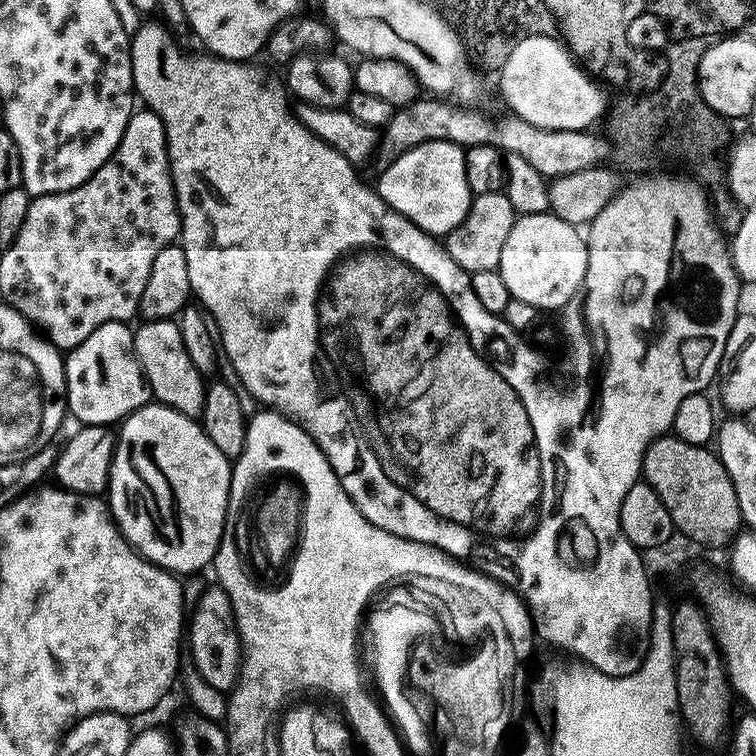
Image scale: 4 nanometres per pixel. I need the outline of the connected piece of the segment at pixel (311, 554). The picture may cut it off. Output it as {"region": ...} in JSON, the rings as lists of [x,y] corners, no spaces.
{"region":[[[257,411],[256,415],[247,421],[246,446],[232,464],[228,518],[236,516],[236,507],[240,505],[240,495],[244,493],[244,488],[252,488],[252,483],[263,472],[272,472],[272,468],[292,468],[292,472],[300,472],[300,476],[304,476],[304,484],[308,484],[308,529],[302,534],[303,551],[300,560],[286,579],[280,582],[285,584],[254,586],[254,583],[250,582],[250,594],[244,600],[235,600],[232,604],[240,630],[242,665],[238,685],[227,697],[226,704],[242,704],[242,698],[248,688],[262,688],[256,702],[256,710],[252,714],[252,732],[256,732],[260,740],[260,728],[265,728],[269,733],[273,731],[278,720],[276,704],[280,704],[280,700],[284,700],[288,692],[296,692],[296,688],[305,686],[328,687],[346,701],[351,722],[374,726],[382,714],[381,705],[376,700],[364,697],[364,692],[360,692],[359,686],[354,682],[356,664],[354,658],[350,658],[352,631],[356,629],[356,612],[360,612],[364,596],[368,596],[368,592],[372,592],[372,588],[376,588],[376,584],[383,580],[406,578],[410,576],[409,572],[424,572],[428,580],[440,579],[441,582],[447,582],[457,576],[457,567],[448,566],[449,561],[438,555],[436,549],[414,543],[412,540],[402,540],[371,524],[360,513],[358,506],[354,506],[346,490],[342,490],[340,480],[334,474],[326,454],[316,445],[312,435],[284,412],[268,411],[270,412]]]}

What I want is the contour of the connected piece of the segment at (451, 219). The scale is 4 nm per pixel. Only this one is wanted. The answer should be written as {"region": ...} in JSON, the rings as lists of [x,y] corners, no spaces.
{"region":[[[430,140],[406,150],[387,165],[390,171],[404,174],[402,178],[406,180],[402,180],[402,188],[406,186],[406,190],[434,190],[434,194],[426,192],[426,196],[420,196],[422,202],[426,200],[426,206],[418,206],[420,212],[416,218],[416,225],[430,236],[447,237],[448,233],[460,225],[462,218],[466,218],[468,207],[472,205],[473,195],[466,182],[464,154],[465,149],[451,140]]]}

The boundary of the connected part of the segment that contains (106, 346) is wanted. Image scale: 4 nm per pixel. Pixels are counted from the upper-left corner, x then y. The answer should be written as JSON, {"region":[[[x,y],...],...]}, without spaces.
{"region":[[[119,320],[106,322],[98,326],[86,342],[67,353],[64,362],[64,380],[68,384],[66,408],[80,419],[81,425],[112,426],[149,403],[150,389],[132,350],[133,329],[128,327]]]}

